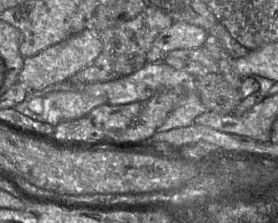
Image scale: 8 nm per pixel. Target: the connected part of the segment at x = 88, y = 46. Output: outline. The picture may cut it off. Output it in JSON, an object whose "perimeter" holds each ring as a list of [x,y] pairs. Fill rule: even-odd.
{"perimeter":[[[85,28],[67,39],[54,44],[38,54],[24,59],[24,64],[18,76],[18,82],[28,90],[42,90],[48,85],[57,84],[70,78],[91,64],[102,50],[102,42],[91,30]]]}

